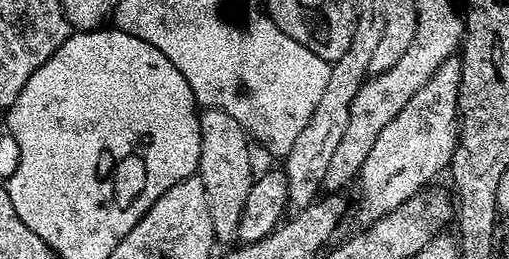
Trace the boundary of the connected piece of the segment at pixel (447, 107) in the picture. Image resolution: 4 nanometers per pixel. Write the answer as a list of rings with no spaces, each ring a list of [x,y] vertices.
[[[453,56],[410,96],[406,108],[382,128],[358,175],[361,223],[377,222],[383,214],[389,214],[398,204],[425,189],[435,174],[449,169],[458,137],[459,91],[460,59]]]

